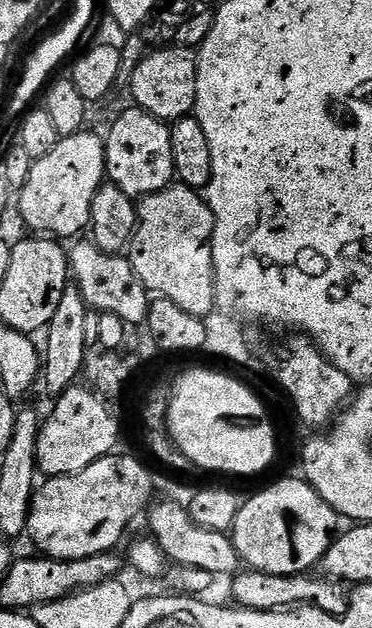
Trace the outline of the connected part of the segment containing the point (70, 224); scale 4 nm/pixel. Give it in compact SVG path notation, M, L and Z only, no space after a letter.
M85 129L77 135L63 136L46 157L33 162L29 179L18 193L20 215L32 230L29 232L44 237L61 237L89 230L94 197L106 182L105 140L91 135L90 131Z

